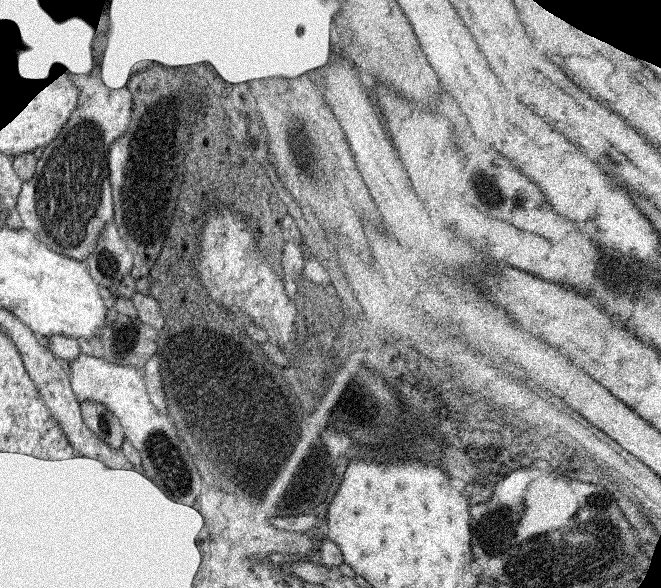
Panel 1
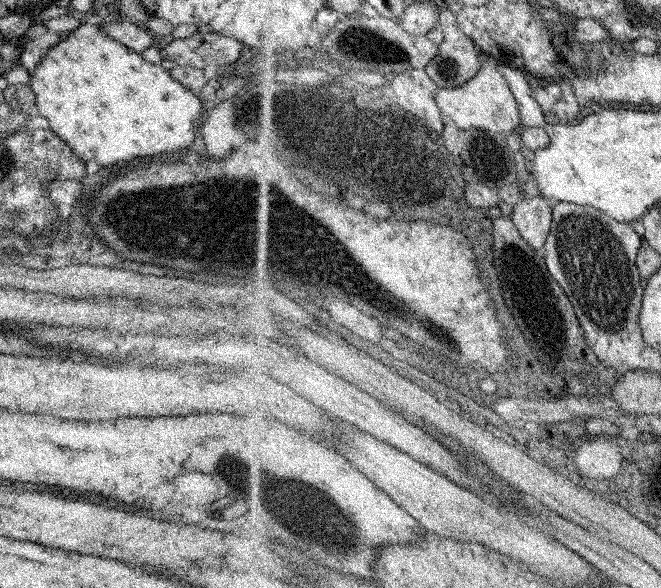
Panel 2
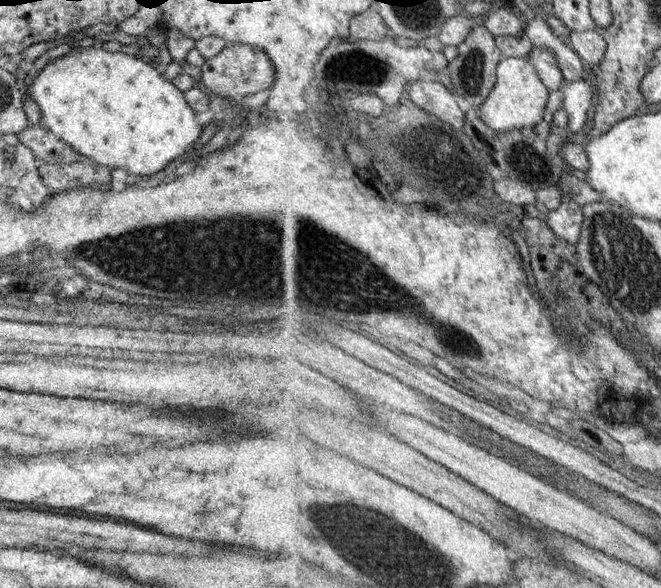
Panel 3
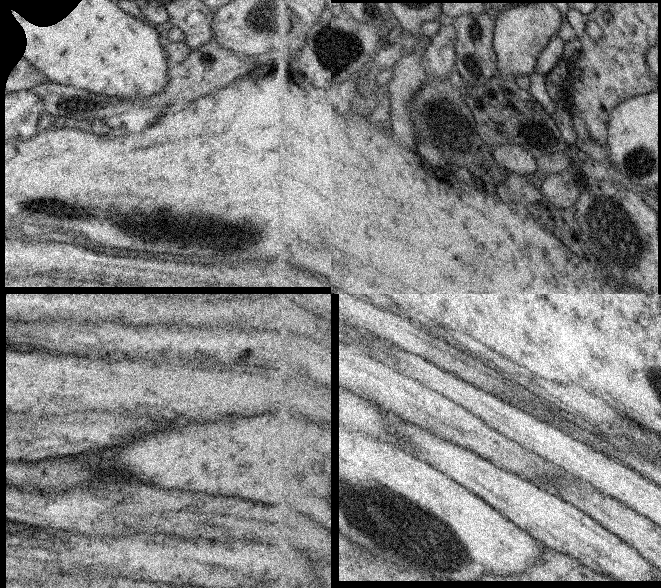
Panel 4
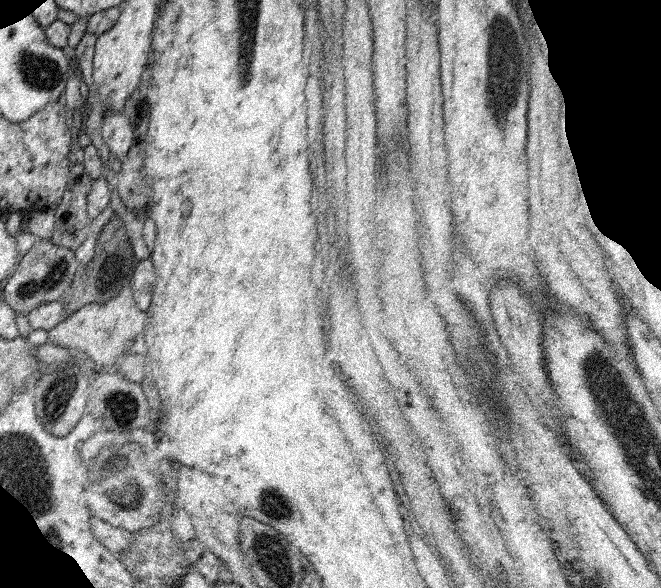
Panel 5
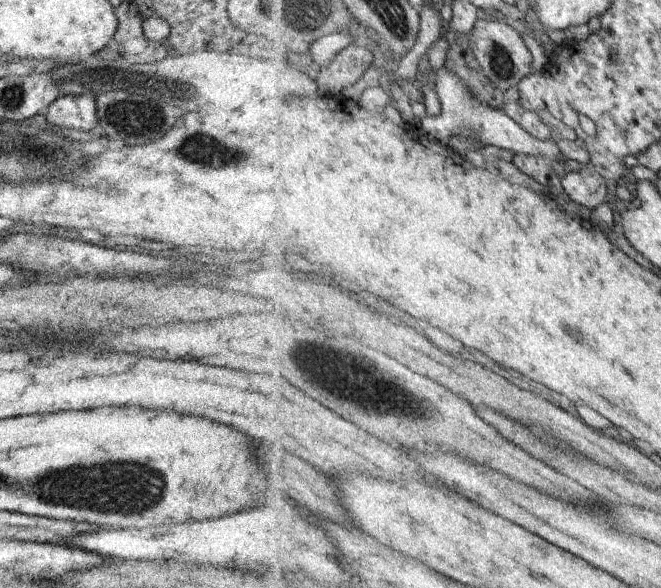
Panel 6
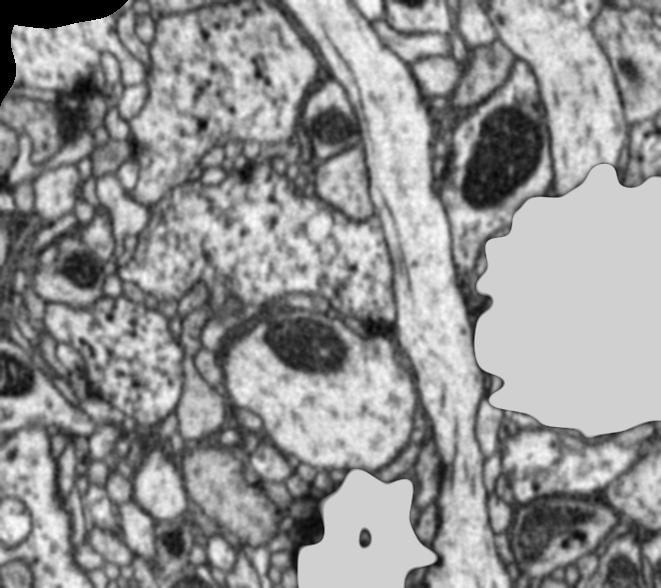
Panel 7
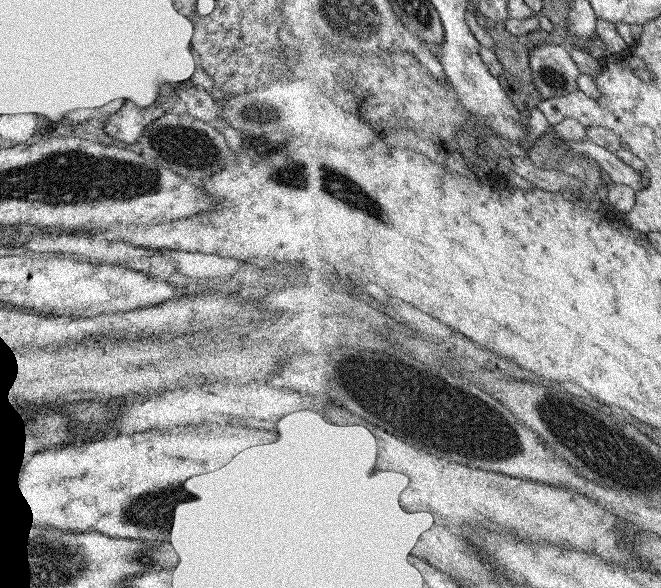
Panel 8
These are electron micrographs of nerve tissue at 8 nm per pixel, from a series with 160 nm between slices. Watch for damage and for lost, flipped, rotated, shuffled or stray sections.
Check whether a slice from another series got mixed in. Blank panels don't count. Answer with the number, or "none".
7

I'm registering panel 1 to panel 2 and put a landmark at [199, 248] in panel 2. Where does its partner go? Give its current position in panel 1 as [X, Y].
[404, 399]

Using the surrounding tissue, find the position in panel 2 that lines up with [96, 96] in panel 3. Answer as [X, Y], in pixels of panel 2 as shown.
[78, 63]

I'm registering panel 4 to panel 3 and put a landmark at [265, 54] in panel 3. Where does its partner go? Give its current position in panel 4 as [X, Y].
[262, 14]

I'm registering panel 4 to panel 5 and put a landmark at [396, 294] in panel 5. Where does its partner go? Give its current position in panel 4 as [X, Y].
[304, 350]

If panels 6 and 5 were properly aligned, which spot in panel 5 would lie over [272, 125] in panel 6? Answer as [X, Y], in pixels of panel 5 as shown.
[213, 429]

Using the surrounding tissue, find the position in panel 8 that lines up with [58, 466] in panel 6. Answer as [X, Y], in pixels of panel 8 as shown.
[107, 495]

